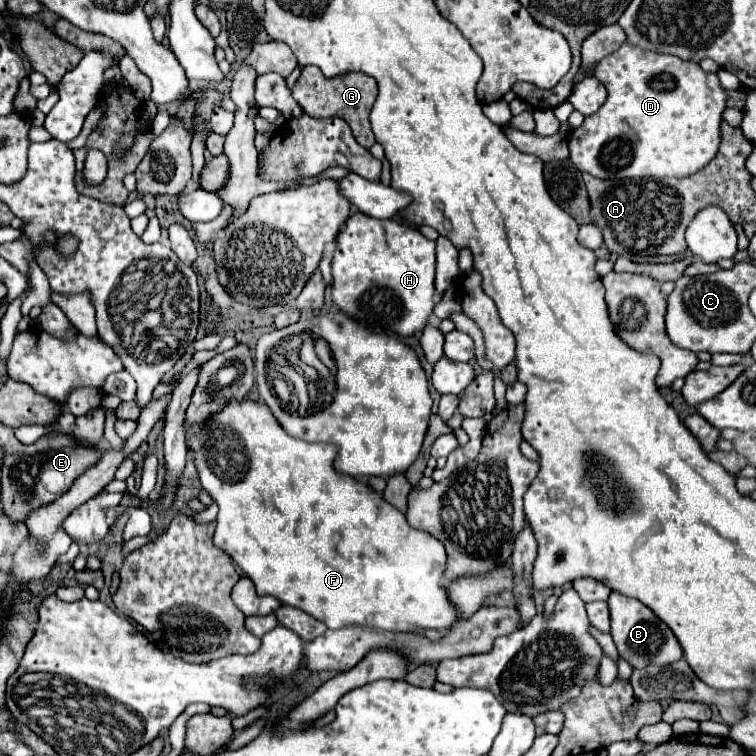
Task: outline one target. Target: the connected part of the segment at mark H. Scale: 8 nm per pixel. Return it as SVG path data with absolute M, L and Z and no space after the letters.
M360 212L352 214L344 228L338 234L338 246L332 258L332 302L346 312L358 324L370 328L378 334L388 334L396 338L412 336L418 330L424 330L432 310L434 310L434 270L436 270L436 244L424 238L414 226L394 222L394 220L376 220Z

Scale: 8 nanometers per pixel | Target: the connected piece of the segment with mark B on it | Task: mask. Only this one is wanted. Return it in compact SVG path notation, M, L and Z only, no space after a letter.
M612 592L608 598L610 618L612 618L612 638L620 656L636 670L646 666L666 666L682 658L682 648L672 634L672 630L652 612L648 606L634 598L626 598L618 592Z

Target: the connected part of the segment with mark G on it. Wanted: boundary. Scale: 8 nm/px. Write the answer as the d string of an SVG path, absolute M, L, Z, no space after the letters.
M304 66L298 80L294 82L294 88L292 88L294 100L302 106L302 110L308 116L312 116L312 118L338 116L338 118L346 120L346 124L354 132L354 138L364 148L372 148L374 142L376 142L372 128L370 128L370 120L368 120L370 110L372 110L374 100L376 100L376 92L378 92L376 80L362 74L362 72L350 72L350 74L336 76L336 78L324 78L320 68L316 68L316 66Z

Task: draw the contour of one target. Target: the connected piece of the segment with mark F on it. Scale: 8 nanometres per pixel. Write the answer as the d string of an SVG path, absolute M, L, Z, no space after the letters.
M252 400L242 402L228 402L228 408L224 408L220 414L216 414L212 420L208 420L208 426L198 430L192 440L188 442L190 456L196 462L198 476L202 482L202 488L216 500L218 504L218 528L214 534L214 544L230 554L230 558L242 568L242 572L254 582L256 592L262 596L274 596L286 606L300 608L314 616L316 620L324 622L330 630L340 630L348 626L360 626L370 630L392 630L392 632L410 632L418 628L450 628L456 620L456 612L452 610L452 604L448 604L446 588L442 584L442 572L446 566L446 552L440 540L432 538L428 532L412 530L404 518L402 512L398 512L392 504L388 504L382 496L372 492L366 484L356 482L354 478L336 474L332 468L332 462L336 458L336 446L332 444L316 444L316 442L304 442L288 436L282 426L278 426L276 418L268 410L266 404L258 404Z

